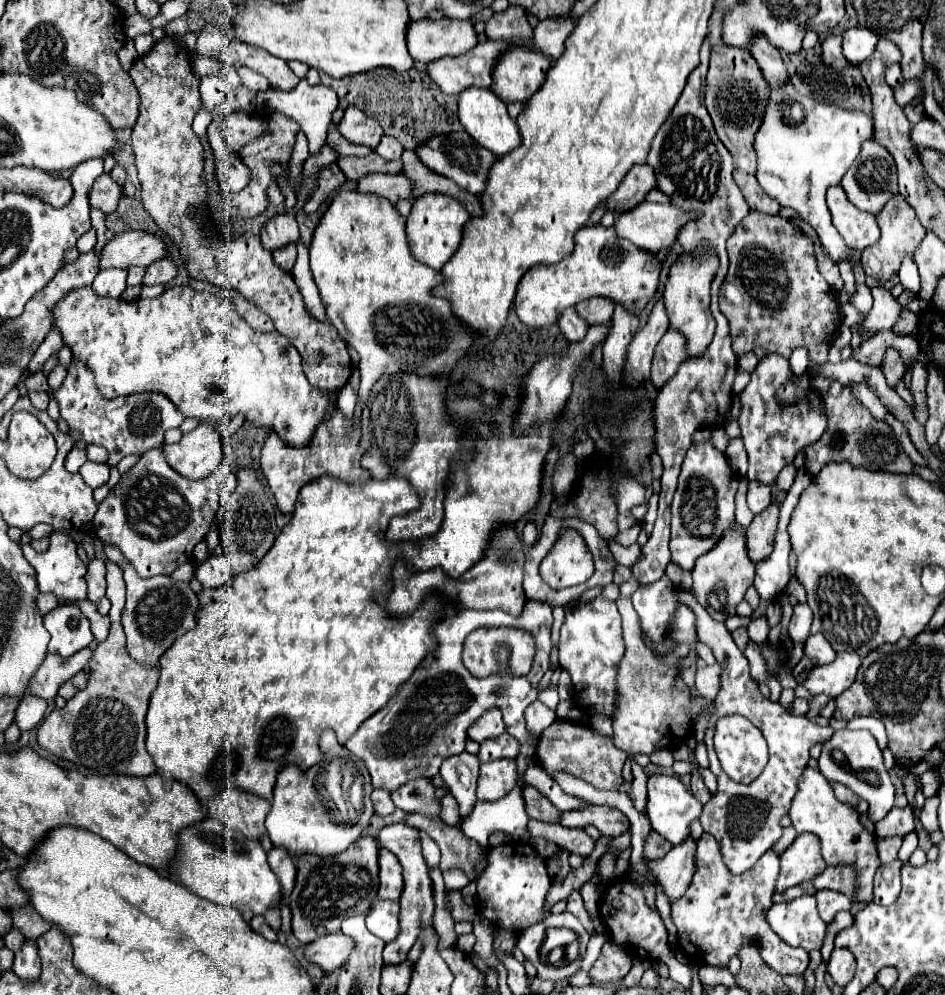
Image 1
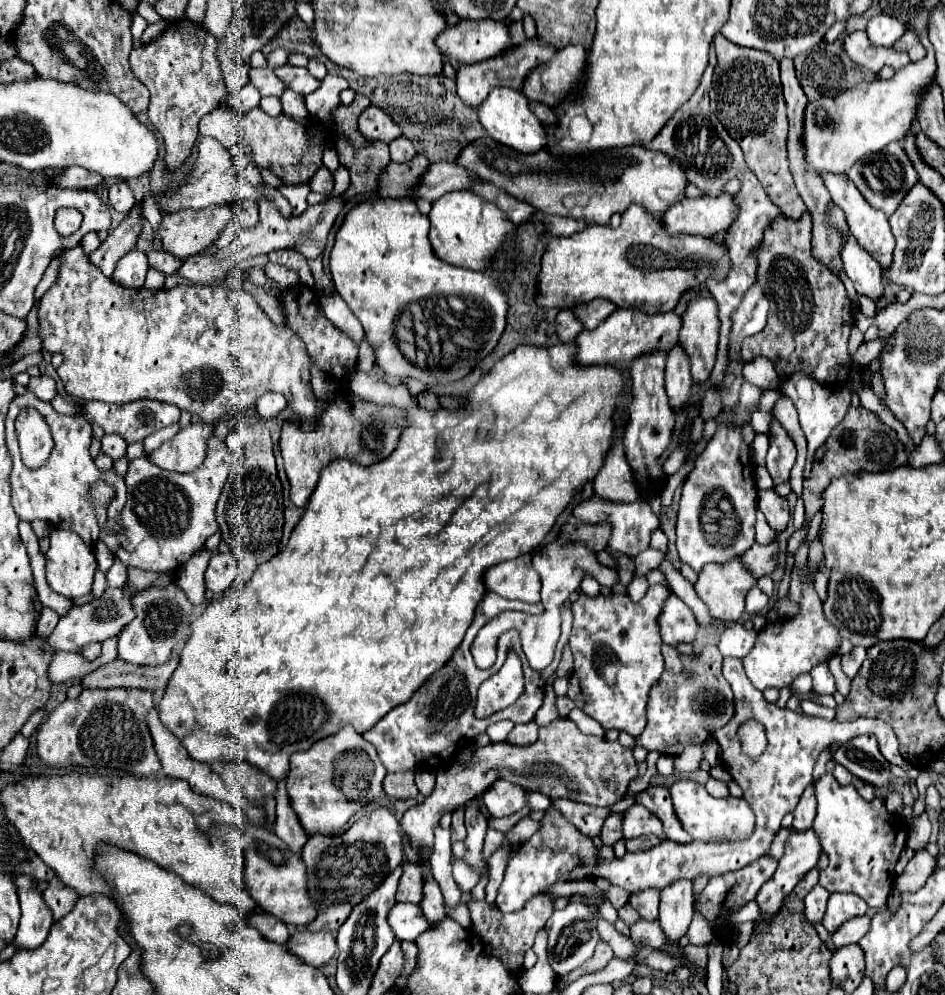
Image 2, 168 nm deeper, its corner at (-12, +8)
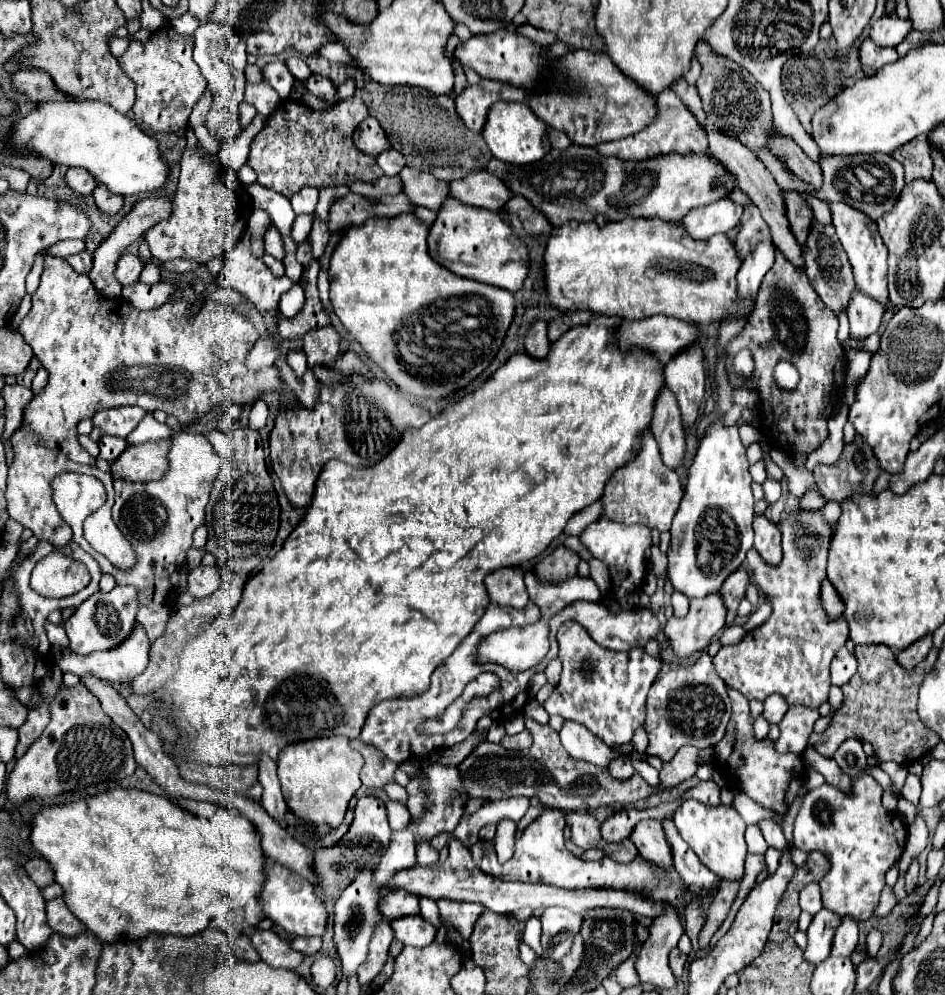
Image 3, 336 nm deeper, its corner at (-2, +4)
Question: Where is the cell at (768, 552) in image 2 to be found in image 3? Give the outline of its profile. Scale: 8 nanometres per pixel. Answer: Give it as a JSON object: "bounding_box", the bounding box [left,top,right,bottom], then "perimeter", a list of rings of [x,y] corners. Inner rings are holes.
{"bounding_box":[720,567,750,625],"perimeter":[[[740,567],[738,571],[734,571],[724,581],[724,585],[720,589],[720,597],[722,597],[722,601],[726,605],[726,611],[728,611],[726,625],[732,625],[732,621],[734,621],[734,617],[738,613],[738,603],[744,597],[744,591],[746,591],[748,583],[750,583],[750,573],[744,567]]]}

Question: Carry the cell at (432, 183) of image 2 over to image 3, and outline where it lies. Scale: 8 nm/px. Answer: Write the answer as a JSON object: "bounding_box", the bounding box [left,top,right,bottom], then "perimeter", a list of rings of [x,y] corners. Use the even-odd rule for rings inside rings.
{"bounding_box":[450,171,512,211],"perimeter":[[[476,171],[464,179],[450,183],[450,195],[462,203],[484,207],[490,211],[500,211],[512,197],[510,189],[498,177],[488,171]]]}

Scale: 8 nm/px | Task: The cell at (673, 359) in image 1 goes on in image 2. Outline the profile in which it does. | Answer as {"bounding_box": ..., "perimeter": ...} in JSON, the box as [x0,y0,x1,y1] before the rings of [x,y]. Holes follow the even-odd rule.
{"bounding_box":[666,343,692,409],"perimeter":[[[680,343],[668,351],[668,361],[666,361],[666,393],[670,399],[672,409],[686,407],[690,399],[690,389],[692,389],[692,375],[690,375],[690,363],[688,363],[688,353],[680,349]]]}

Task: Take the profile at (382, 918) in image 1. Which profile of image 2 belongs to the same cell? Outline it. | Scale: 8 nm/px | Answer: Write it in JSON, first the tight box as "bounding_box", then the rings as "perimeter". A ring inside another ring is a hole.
{"bounding_box":[388,903,428,941],"perimeter":[[[396,903],[392,913],[388,913],[388,923],[400,941],[414,941],[428,929],[428,921],[424,919],[422,909],[408,903]]]}

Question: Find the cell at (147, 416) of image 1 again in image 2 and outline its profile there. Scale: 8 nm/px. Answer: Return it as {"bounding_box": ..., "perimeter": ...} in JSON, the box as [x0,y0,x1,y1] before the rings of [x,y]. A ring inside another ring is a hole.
{"bounding_box":[84,399,180,443],"perimeter":[[[140,399],[140,401],[130,401],[124,405],[108,405],[100,401],[86,401],[84,403],[84,413],[90,415],[94,423],[98,423],[104,433],[116,433],[126,439],[126,443],[140,443],[148,435],[152,435],[158,429],[164,429],[172,423],[178,423],[180,419],[180,409],[176,405],[168,405],[162,401],[152,401],[152,399]]]}

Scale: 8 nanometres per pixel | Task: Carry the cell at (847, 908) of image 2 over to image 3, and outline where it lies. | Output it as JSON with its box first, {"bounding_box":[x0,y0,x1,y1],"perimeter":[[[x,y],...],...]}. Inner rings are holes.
{"bounding_box":[804,909,840,965],"perimeter":[[[822,909],[818,915],[814,915],[806,935],[808,935],[808,945],[804,949],[804,961],[810,965],[820,965],[824,959],[830,957],[832,949],[832,939],[836,933],[836,927],[840,925],[840,915]]]}

